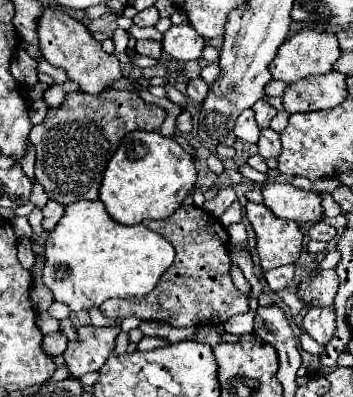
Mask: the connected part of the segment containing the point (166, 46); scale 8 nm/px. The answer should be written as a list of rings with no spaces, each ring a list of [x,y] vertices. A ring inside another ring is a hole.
[[[190,23],[172,25],[162,35],[162,49],[174,57],[176,61],[190,61],[200,59],[200,53],[204,49],[206,41],[196,33],[196,29],[190,27]]]

